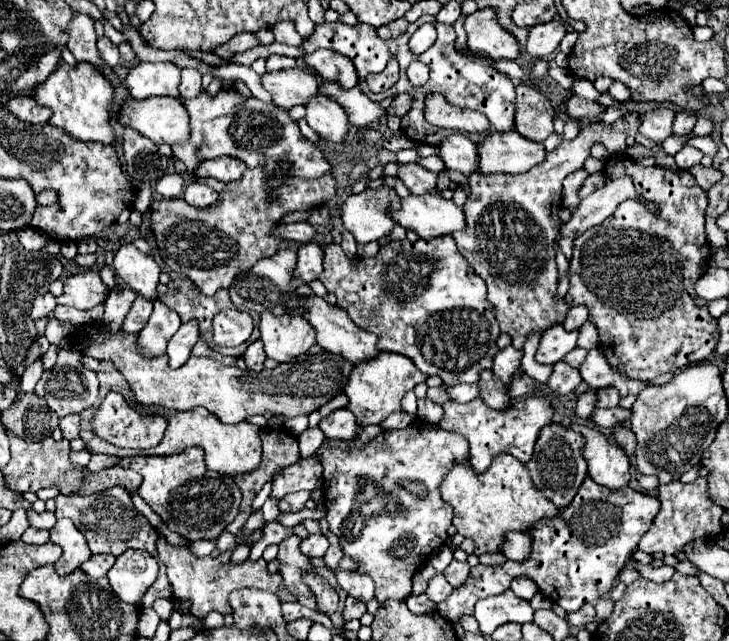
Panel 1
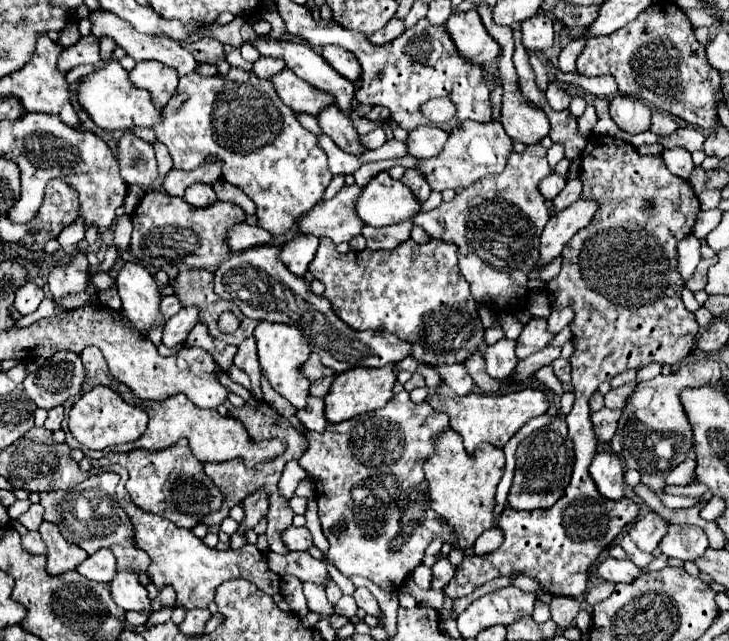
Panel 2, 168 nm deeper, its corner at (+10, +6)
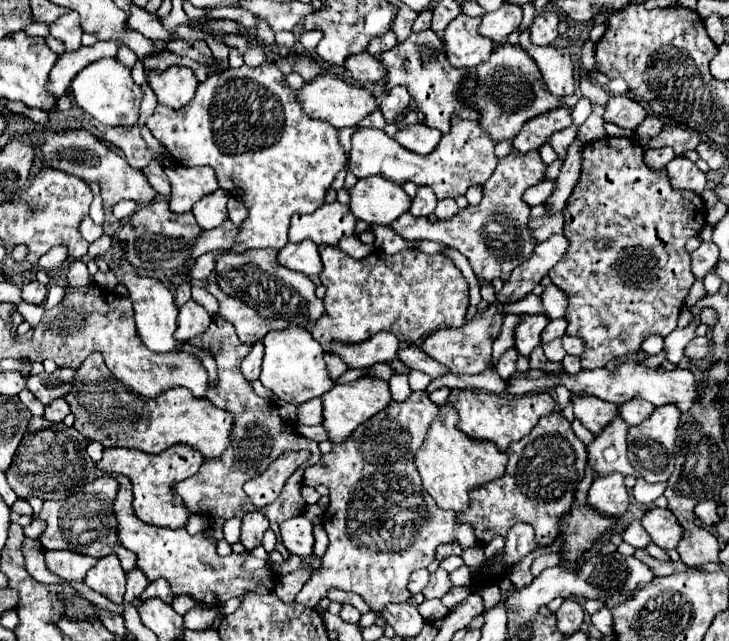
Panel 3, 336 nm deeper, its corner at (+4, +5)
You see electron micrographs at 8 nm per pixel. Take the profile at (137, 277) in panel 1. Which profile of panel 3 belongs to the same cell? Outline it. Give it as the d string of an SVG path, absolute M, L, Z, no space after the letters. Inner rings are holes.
M123 275L123 285L129 291L129 297L133 301L135 309L135 321L137 321L137 333L141 341L155 353L173 353L183 349L183 341L175 339L177 329L177 307L173 301L171 291L157 279L151 277L139 277L139 275Z

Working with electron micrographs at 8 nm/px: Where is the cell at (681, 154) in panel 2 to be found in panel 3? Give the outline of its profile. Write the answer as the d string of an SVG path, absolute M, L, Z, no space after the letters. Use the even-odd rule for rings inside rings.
M675 157L667 167L667 175L671 179L673 189L687 189L697 195L703 195L703 189L707 185L707 177L703 171L697 169L697 165L685 157Z

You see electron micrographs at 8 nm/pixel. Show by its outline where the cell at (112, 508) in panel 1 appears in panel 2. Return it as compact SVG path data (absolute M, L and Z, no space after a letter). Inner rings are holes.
M101 472L101 474L87 478L85 482L77 484L73 490L43 492L41 494L41 506L45 508L43 518L49 522L59 522L61 534L69 542L81 546L89 554L93 554L99 548L109 548L117 558L117 566L121 570L135 570L139 574L139 582L143 586L147 586L151 582L151 578L147 576L147 568L151 564L151 558L145 556L147 552L143 552L135 546L133 522L115 500L117 482L119 482L119 474Z

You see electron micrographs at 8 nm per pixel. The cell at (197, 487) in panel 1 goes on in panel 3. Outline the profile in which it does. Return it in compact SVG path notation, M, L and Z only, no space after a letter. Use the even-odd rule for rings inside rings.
M175 445L159 455L141 453L135 449L105 449L103 459L97 462L97 467L103 471L117 471L129 477L129 481L133 483L133 509L143 523L155 527L179 529L185 527L189 511L179 499L175 485L187 477L193 477L199 471L201 463L203 463L201 453L193 451L187 445Z

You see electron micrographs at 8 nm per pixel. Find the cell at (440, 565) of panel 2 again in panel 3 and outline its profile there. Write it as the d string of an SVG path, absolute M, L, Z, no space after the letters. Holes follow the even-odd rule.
M439 567L435 573L429 575L429 583L425 585L423 595L425 595L425 599L441 599L449 589L451 589L449 573Z

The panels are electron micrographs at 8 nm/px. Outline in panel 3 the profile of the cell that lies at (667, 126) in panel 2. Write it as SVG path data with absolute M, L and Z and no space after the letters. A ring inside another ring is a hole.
M655 115L647 117L647 119L635 129L635 133L637 133L637 137L639 137L639 145L641 145L643 149L649 149L649 139L657 137L657 135L661 133L661 127L663 127L663 121L661 121L659 117L655 117Z

